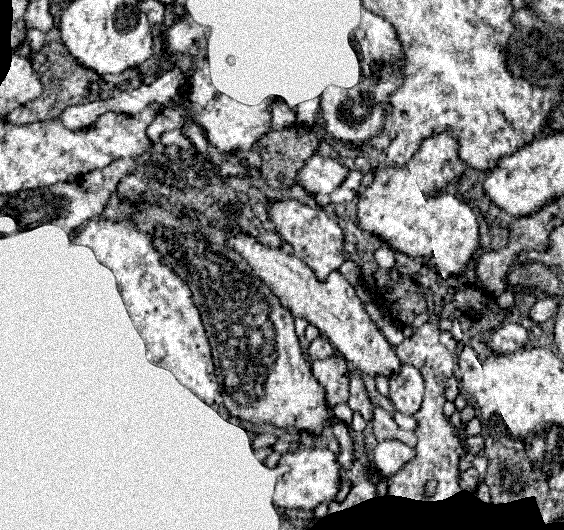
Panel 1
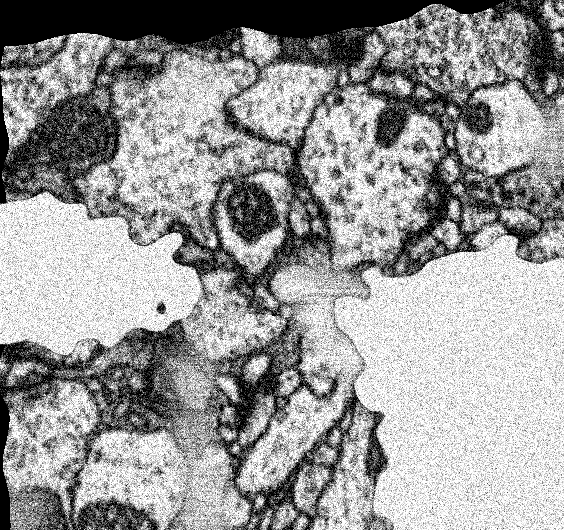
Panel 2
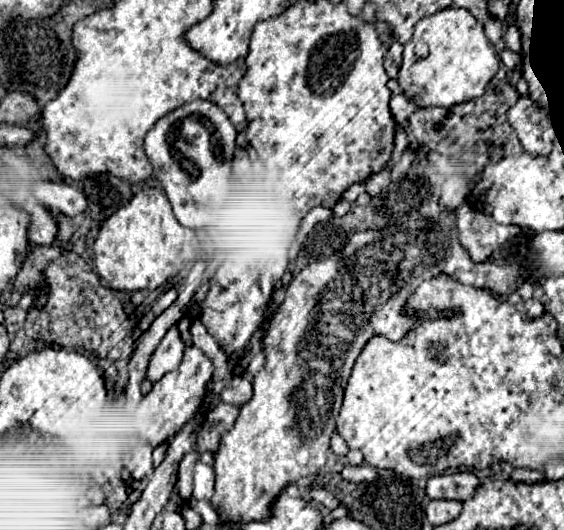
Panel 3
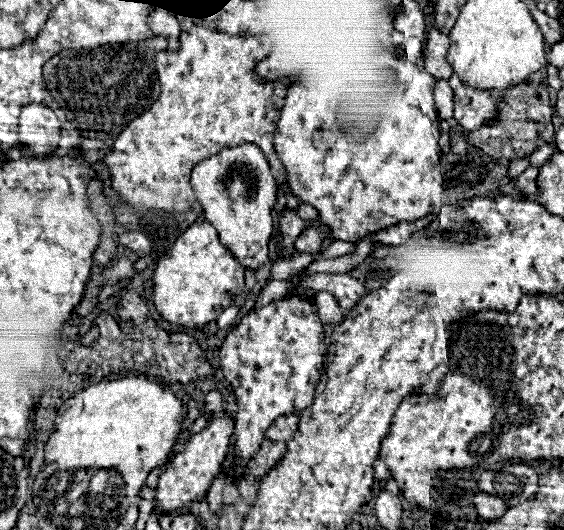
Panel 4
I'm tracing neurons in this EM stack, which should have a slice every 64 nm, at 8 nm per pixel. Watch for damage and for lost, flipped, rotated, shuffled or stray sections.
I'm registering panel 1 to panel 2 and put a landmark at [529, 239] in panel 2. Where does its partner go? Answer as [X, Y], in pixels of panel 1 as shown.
[78, 138]

